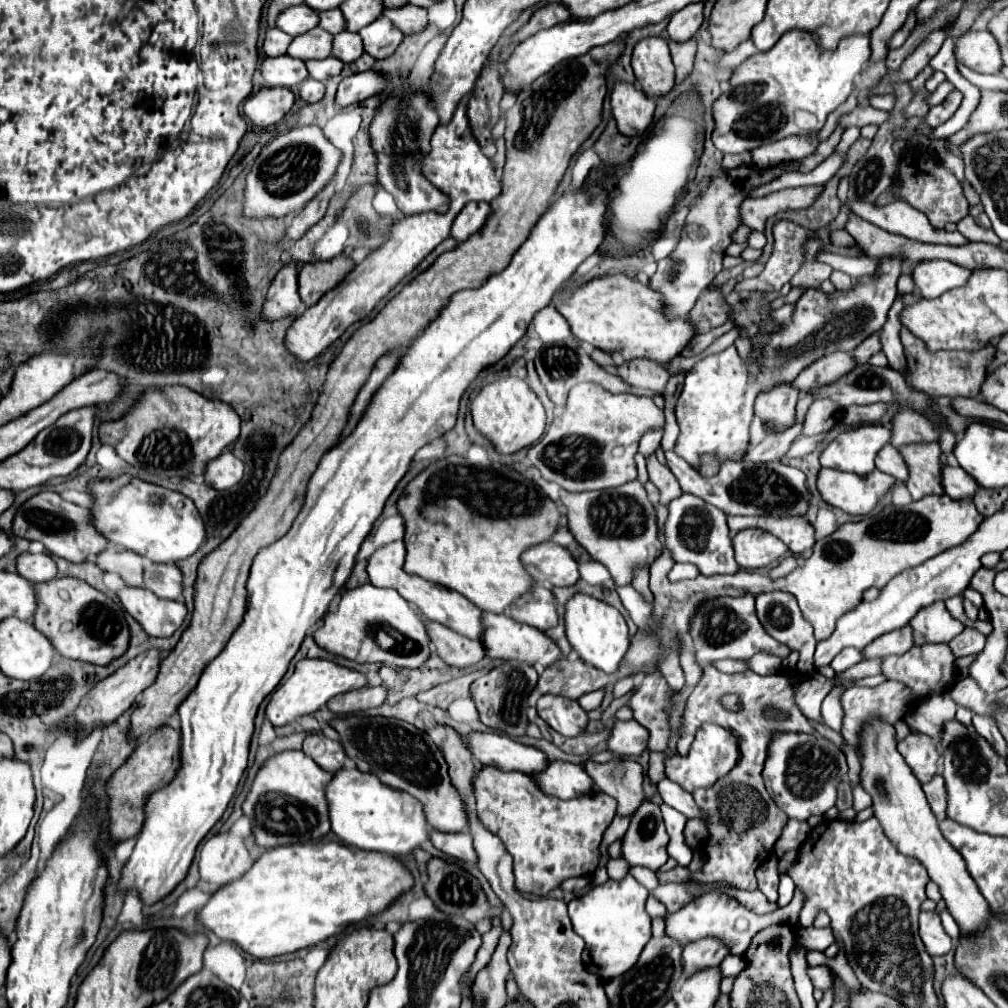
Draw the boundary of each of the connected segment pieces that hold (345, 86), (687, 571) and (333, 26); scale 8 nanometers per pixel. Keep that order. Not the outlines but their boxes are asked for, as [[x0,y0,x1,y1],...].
[[335,70,385,108],[667,564,699,582],[319,8,345,34]]

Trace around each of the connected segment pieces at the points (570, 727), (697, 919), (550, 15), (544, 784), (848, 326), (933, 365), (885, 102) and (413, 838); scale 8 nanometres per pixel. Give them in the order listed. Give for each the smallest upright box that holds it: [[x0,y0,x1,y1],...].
[[537,694,587,736],[665,890,801,956],[515,2,571,42],[533,762,593,800],[675,258,901,468],[901,326,995,396],[871,94,895,110],[327,768,429,856]]

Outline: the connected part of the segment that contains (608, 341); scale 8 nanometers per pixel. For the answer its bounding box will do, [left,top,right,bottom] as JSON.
[555,274,695,366]

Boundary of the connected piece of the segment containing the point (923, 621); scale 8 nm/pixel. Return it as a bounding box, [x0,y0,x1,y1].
[909,602,963,644]

